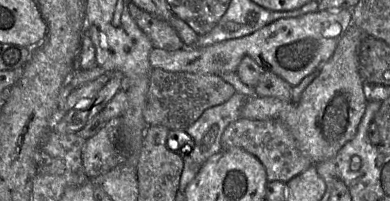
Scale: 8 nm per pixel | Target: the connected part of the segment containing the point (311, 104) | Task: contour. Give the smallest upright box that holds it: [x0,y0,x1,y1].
[241,23,367,165]

